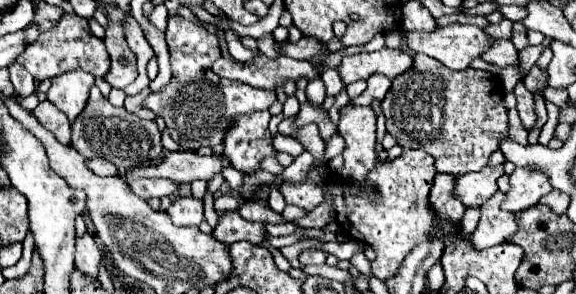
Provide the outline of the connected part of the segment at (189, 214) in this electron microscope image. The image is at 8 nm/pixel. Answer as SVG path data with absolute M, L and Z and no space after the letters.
M177 198L169 208L167 214L171 216L173 224L177 226L199 226L205 216L203 216L203 200L199 198Z

